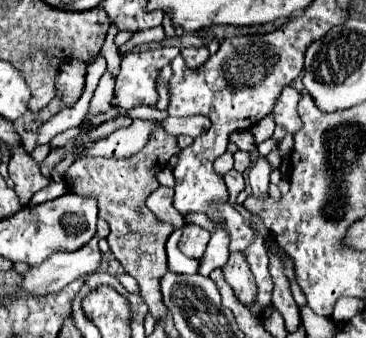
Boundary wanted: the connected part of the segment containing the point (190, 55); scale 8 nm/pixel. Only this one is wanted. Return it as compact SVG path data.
M203 46L203 48L197 48L197 50L193 50L193 48L185 48L185 50L181 50L181 56L183 56L183 60L185 60L185 64L189 66L189 68L199 68L199 66L203 66L205 62L207 62L207 58L209 58L209 50Z

